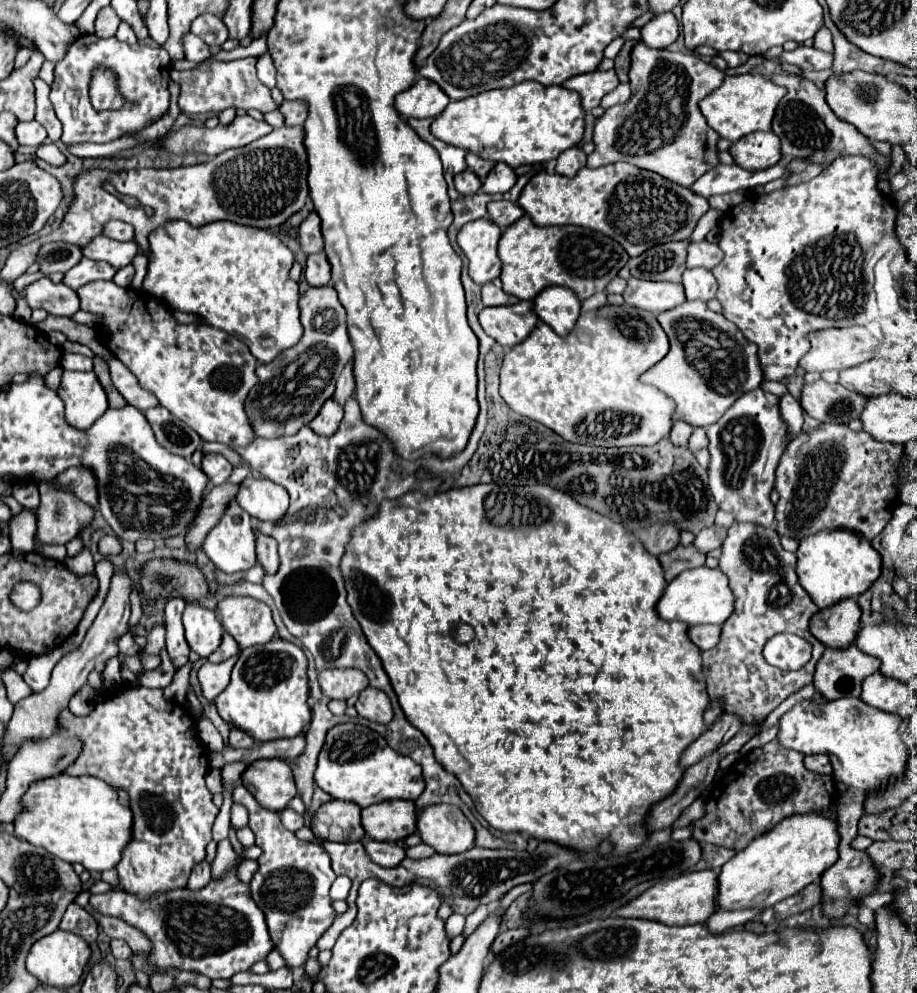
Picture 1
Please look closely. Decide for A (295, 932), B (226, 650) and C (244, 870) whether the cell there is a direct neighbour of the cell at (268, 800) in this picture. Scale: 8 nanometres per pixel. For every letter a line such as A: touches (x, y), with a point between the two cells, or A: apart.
A: touches (256, 799)
B: apart
C: apart

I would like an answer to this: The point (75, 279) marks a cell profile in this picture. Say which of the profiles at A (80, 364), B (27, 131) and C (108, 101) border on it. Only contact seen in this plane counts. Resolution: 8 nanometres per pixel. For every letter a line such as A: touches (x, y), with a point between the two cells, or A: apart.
A: apart
B: apart
C: apart

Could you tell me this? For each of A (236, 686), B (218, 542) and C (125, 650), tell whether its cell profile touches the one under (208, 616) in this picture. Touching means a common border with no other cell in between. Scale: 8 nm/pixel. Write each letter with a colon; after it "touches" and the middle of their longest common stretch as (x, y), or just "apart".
A: apart
B: apart
C: apart

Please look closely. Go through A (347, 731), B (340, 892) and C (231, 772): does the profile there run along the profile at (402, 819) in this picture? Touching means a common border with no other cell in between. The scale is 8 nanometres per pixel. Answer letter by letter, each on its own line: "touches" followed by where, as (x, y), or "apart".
A: touches (387, 800)
B: apart
C: apart

